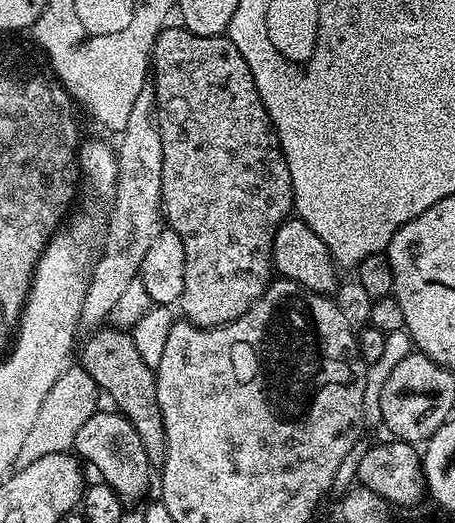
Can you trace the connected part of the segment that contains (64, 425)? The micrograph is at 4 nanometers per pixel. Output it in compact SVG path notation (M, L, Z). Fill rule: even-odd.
M69 366L67 371L62 372L58 381L54 381L54 389L46 393L46 401L40 410L40 418L30 429L22 445L20 455L16 459L16 467L30 465L30 461L38 461L38 457L50 453L71 452L78 437L78 429L82 429L82 425L86 425L86 421L90 421L90 417L98 410L95 394L97 395L97 392L94 390L92 378L83 374L79 366Z

